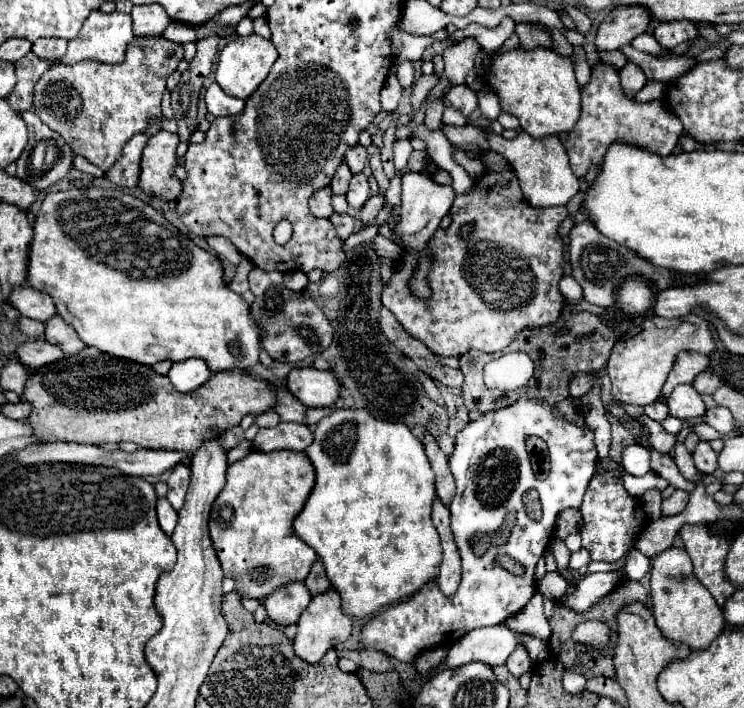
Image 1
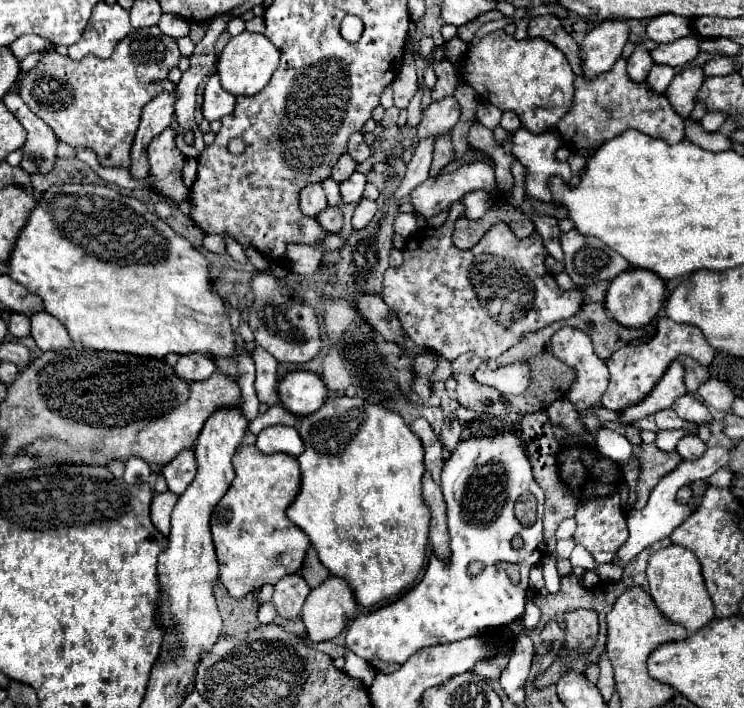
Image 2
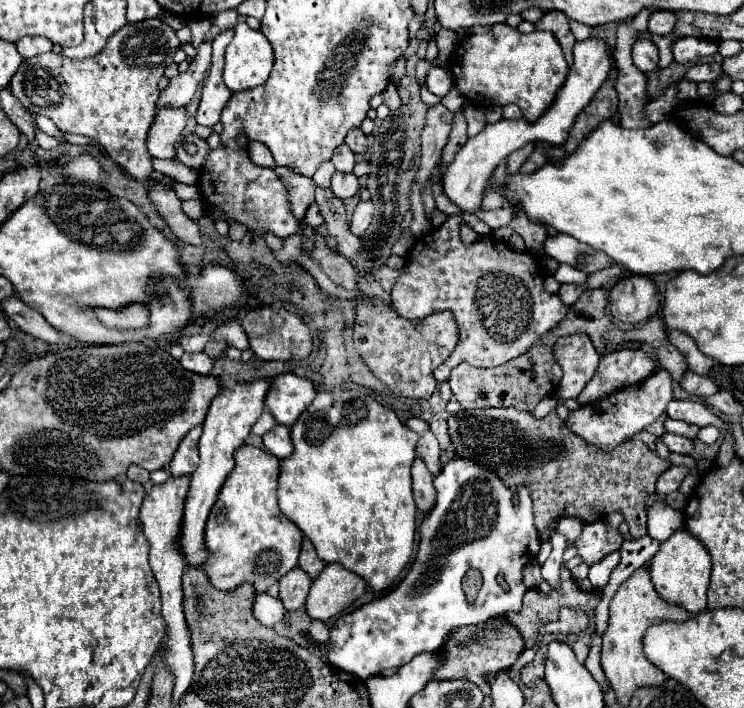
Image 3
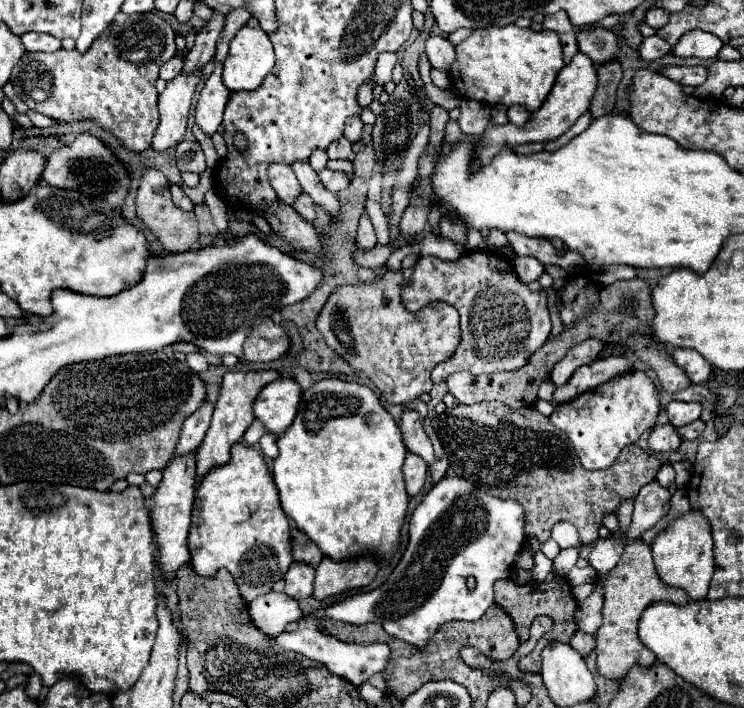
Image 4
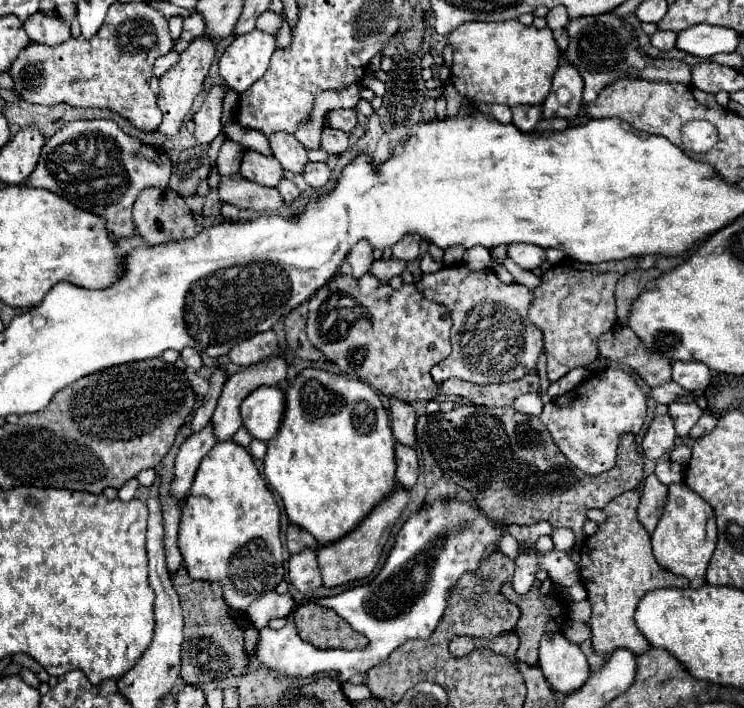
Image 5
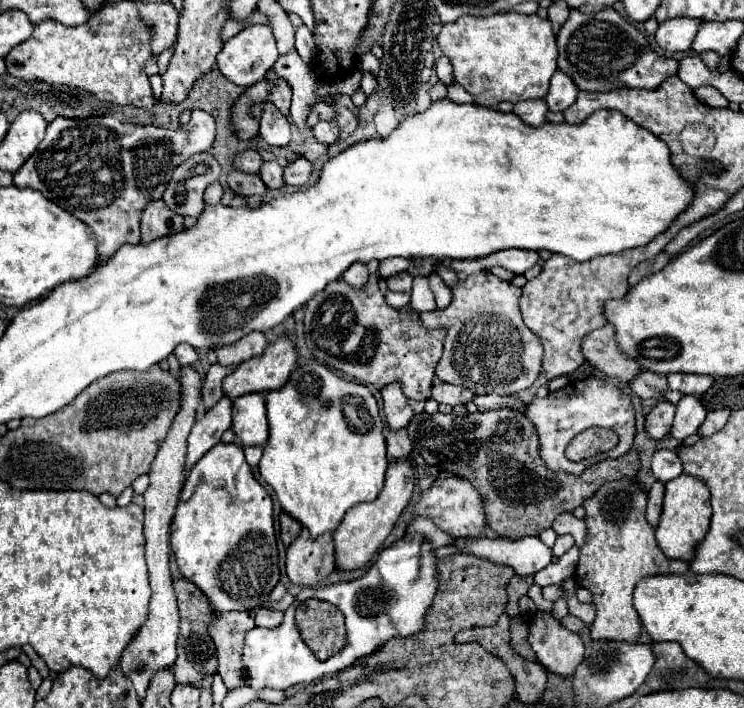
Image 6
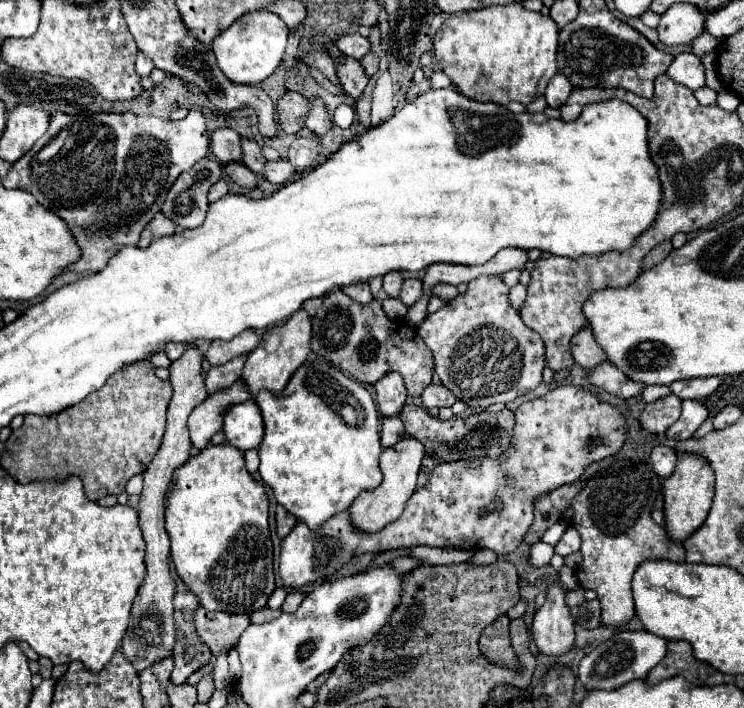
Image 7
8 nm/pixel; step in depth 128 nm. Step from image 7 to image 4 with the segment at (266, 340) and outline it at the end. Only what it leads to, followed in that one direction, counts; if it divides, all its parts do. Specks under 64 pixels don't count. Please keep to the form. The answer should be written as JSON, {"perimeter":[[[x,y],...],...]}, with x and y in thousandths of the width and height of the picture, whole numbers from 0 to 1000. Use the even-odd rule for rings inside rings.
{"perimeter":[[[336,523],[336,525],[306,525],[301,531],[298,540],[298,551],[296,559],[290,565],[288,573],[288,585],[285,585],[285,596],[282,605],[277,610],[274,624],[266,633],[266,681],[272,675],[272,669],[277,669],[285,658],[296,658],[304,655],[309,650],[309,630],[325,621],[328,607],[339,599],[341,585],[339,585],[339,568],[347,559],[347,554],[376,534],[374,523]]]}

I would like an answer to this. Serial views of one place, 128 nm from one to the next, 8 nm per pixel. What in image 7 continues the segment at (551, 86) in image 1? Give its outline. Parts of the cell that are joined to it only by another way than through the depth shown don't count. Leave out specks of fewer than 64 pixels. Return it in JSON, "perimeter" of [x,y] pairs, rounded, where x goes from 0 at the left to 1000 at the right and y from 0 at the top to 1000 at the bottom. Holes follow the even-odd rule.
{"perimeter":[[[699,3],[653,8],[645,14],[629,14],[610,20],[583,51],[583,82],[597,105],[605,107],[608,119],[632,141],[667,144],[680,150],[685,144],[712,147],[718,138],[728,136],[747,96],[747,68],[750,68],[750,37],[739,23],[707,14]]]}

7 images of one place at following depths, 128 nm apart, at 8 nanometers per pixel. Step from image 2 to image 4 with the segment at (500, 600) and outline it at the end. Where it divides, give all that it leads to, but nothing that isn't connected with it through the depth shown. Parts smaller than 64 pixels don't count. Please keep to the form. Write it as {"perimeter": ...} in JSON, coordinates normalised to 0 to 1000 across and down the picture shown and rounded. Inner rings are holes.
{"perimeter":[[[594,675],[589,684],[581,686],[581,692],[554,723],[548,754],[548,771],[522,819],[505,833],[484,836],[446,853],[441,873],[476,884],[508,879],[524,901],[535,901],[562,915],[570,915],[578,898],[597,879],[648,873],[659,853],[664,853],[664,822],[685,816],[691,805],[691,785],[699,780],[702,766],[707,763],[704,723],[699,712],[694,712],[691,706],[672,706],[667,701],[656,701],[656,695],[645,695],[637,684],[629,684],[618,675]],[[629,814],[640,816],[640,828],[634,833],[626,828]],[[409,870],[406,876],[401,876],[401,890],[395,890],[395,893],[376,893],[374,898],[368,898],[368,907],[371,907],[371,912],[376,918],[390,918],[390,921],[406,924],[409,929],[438,941],[444,949],[449,949],[452,955],[468,960],[476,969],[492,963],[500,952],[513,949],[519,935],[524,932],[522,910],[497,910],[497,912],[462,910],[462,907],[446,901],[446,898],[438,898],[438,895],[427,893],[427,884],[425,884],[425,879],[417,870]]]}

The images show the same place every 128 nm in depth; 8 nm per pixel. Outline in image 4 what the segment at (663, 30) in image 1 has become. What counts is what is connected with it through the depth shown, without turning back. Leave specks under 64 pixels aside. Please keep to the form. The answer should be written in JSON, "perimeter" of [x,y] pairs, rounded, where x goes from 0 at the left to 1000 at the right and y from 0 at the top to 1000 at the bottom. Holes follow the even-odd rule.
{"perimeter":[[[874,11],[871,17],[868,17],[868,34],[874,34],[876,40],[890,40],[895,31],[898,31],[898,23],[901,23],[901,17],[898,14],[892,14],[892,11]]]}

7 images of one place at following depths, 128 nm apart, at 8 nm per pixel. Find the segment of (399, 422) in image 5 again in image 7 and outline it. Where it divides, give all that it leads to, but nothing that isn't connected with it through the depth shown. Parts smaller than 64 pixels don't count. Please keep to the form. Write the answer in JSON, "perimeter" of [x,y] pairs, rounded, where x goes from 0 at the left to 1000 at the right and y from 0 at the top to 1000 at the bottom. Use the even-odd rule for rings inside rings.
{"perimeter":[[[522,525],[519,531],[513,531],[503,542],[503,551],[505,551],[505,565],[513,588],[532,588],[548,559],[540,531],[535,531],[532,525]]]}

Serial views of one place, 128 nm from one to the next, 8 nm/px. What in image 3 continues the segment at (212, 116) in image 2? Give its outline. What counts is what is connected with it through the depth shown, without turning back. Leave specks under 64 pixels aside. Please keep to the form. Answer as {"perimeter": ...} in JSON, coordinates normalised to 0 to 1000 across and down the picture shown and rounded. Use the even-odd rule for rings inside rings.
{"perimeter":[[[304,40],[285,59],[285,68],[288,68],[285,93],[282,93],[280,110],[274,116],[272,138],[269,138],[266,158],[263,158],[263,172],[272,178],[280,178],[280,181],[288,181],[296,172],[296,158],[312,136],[312,130],[306,130],[306,124],[298,113],[301,73],[304,73],[304,65],[312,59],[312,54],[315,54],[315,40]]]}

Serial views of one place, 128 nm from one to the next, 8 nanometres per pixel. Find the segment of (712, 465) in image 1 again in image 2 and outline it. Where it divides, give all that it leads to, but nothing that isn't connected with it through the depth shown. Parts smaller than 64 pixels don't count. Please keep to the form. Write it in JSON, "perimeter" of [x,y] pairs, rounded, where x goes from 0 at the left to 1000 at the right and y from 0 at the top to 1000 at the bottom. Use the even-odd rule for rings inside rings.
{"perimeter":[[[933,613],[919,616],[919,619],[911,624],[911,630],[909,630],[909,638],[911,638],[919,650],[935,650],[935,647],[944,644],[946,636],[949,636],[949,627],[946,627],[938,616],[933,616]]]}

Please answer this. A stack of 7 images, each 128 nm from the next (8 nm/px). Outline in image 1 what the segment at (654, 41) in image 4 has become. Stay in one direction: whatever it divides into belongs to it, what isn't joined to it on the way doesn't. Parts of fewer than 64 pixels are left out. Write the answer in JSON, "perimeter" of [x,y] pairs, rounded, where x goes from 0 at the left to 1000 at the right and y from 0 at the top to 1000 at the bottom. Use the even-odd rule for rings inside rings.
{"perimeter":[[[844,88],[836,99],[833,99],[833,116],[836,124],[844,136],[855,136],[855,130],[863,127],[863,121],[868,119],[868,107],[863,102],[863,96],[852,88]]]}

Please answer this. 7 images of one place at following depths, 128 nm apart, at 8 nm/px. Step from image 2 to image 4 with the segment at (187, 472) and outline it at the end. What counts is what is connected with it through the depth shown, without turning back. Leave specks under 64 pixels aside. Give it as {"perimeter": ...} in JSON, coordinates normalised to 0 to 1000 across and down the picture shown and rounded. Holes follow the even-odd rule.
{"perimeter":[[[277,565],[255,590],[250,590],[250,596],[245,602],[242,624],[237,630],[237,641],[261,638],[272,627],[272,621],[277,616],[277,607],[282,602],[285,579],[288,579],[288,571],[282,565]]]}

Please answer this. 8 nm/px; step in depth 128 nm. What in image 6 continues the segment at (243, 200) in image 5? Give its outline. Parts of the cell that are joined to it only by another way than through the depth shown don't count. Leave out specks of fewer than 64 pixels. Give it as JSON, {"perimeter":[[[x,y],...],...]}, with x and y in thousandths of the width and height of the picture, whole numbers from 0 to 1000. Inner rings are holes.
{"perimeter":[[[323,240],[309,243],[306,260],[317,274],[325,274],[325,277],[341,277],[341,274],[352,277],[358,271],[358,263],[347,246],[331,246]]]}

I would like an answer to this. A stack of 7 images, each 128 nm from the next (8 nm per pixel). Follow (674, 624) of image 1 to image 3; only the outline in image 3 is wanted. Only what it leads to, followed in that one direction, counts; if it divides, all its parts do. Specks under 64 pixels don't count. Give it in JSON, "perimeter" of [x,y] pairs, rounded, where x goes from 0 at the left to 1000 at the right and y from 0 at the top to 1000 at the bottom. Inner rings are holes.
{"perimeter":[[[922,746],[909,749],[898,763],[892,763],[887,768],[887,777],[874,791],[874,814],[882,836],[898,850],[917,853],[930,867],[949,859],[954,808],[957,808],[954,780],[949,780],[944,763],[927,754]]]}

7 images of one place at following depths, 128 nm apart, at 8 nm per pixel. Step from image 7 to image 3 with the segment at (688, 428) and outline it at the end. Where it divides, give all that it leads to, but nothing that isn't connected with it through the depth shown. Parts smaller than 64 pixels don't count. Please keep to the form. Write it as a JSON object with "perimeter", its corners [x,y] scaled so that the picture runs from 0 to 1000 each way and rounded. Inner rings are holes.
{"perimeter":[[[903,565],[898,571],[895,585],[903,593],[917,593],[917,596],[935,599],[935,602],[965,599],[965,605],[978,605],[978,599],[970,599],[970,593],[960,588],[946,568],[938,568],[938,565]]]}

